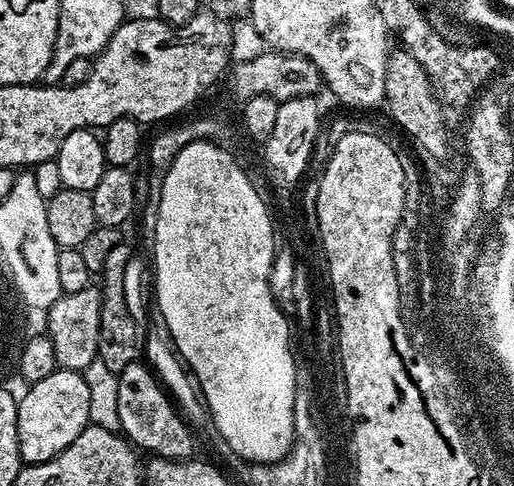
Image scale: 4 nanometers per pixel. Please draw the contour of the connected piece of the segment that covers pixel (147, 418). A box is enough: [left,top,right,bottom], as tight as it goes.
[117,362,195,460]

